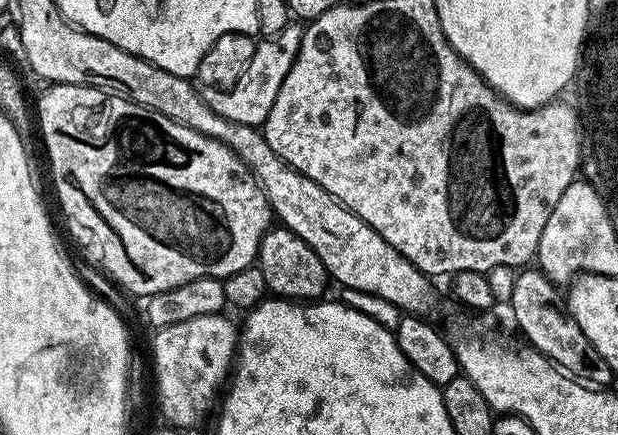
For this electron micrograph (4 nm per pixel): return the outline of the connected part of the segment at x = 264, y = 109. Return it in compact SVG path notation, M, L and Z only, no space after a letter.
M292 23L276 35L262 37L257 42L255 54L249 59L240 77L236 79L235 85L226 92L214 91L209 94L208 100L212 111L216 111L216 115L224 115L224 119L241 125L265 126L268 111L272 111L272 103L276 103L276 94L280 92L280 83L284 83L284 75L288 75L300 51L302 30L301 24Z

